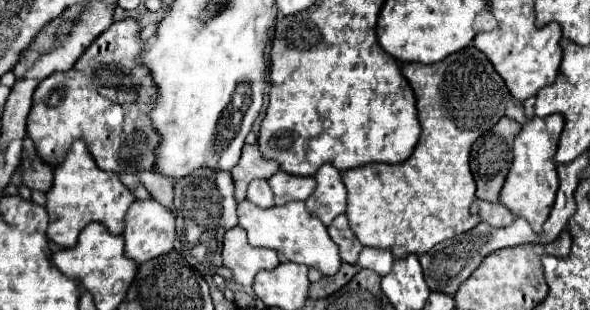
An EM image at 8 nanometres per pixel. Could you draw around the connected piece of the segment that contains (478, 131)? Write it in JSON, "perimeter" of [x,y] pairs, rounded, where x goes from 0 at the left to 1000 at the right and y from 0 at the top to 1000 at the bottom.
{"perimeter":[[[802,145],[754,184],[744,203],[683,203],[680,229],[697,268],[707,313],[707,358],[714,390],[714,448],[700,500],[673,532],[659,526],[625,526],[602,539],[581,558],[581,590],[588,603],[588,706],[605,771],[615,790],[639,803],[666,803],[669,829],[690,816],[724,816],[734,790],[802,739],[815,700],[802,700],[795,668],[805,635],[805,584],[795,545],[795,500],[802,461],[825,429],[849,377],[856,377],[856,339],[866,319],[866,300],[856,281],[853,248],[839,229],[832,197]]]}

